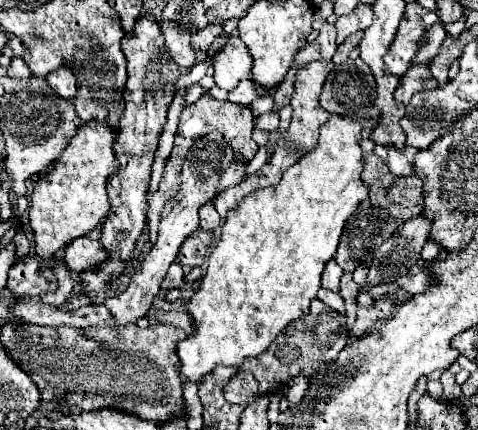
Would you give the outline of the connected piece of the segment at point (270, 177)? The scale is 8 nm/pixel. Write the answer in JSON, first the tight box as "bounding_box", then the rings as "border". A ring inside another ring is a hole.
{"bounding_box":[213,61,333,219],"border":[[[313,61],[313,63],[307,63],[307,65],[301,65],[297,69],[297,77],[295,77],[295,83],[293,83],[293,97],[291,97],[291,107],[293,107],[293,117],[291,117],[291,125],[289,129],[281,135],[277,147],[275,147],[275,153],[271,157],[269,163],[265,163],[255,175],[243,179],[239,185],[231,187],[231,189],[225,189],[221,195],[217,195],[217,199],[213,201],[217,213],[225,219],[229,209],[237,207],[241,203],[243,197],[247,197],[249,193],[253,193],[255,189],[263,189],[263,187],[269,187],[269,185],[275,185],[281,175],[297,161],[301,159],[301,155],[305,155],[305,151],[313,149],[317,145],[317,131],[319,127],[329,119],[329,113],[327,111],[321,111],[321,105],[319,105],[319,95],[321,95],[321,87],[329,75],[329,71],[333,69],[333,61]]]}

